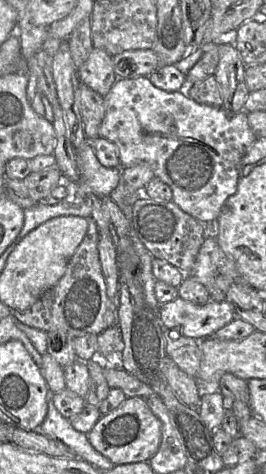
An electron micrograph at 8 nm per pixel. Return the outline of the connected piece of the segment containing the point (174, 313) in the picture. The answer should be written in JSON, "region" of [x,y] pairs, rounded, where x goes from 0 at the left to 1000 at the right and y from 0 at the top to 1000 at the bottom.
{"region":[[[673,624],[602,643],[602,667],[632,694],[673,694],[692,709],[733,715],[793,709],[887,671],[880,646],[853,633],[729,641]]]}

